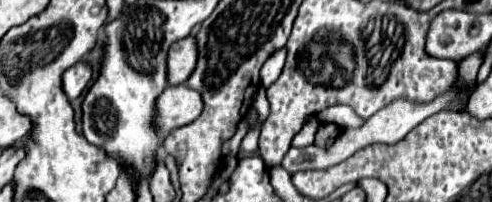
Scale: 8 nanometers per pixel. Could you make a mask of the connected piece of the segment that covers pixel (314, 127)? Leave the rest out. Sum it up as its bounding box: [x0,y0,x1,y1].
[292,116,320,148]

